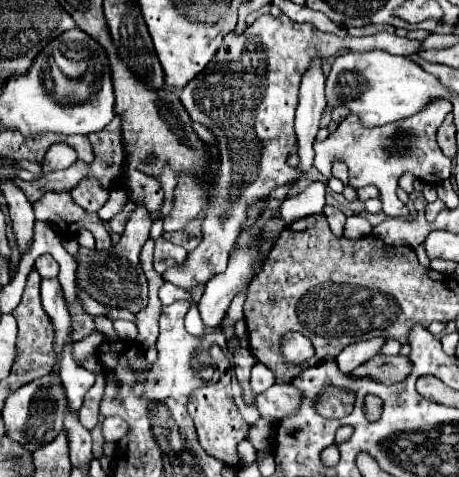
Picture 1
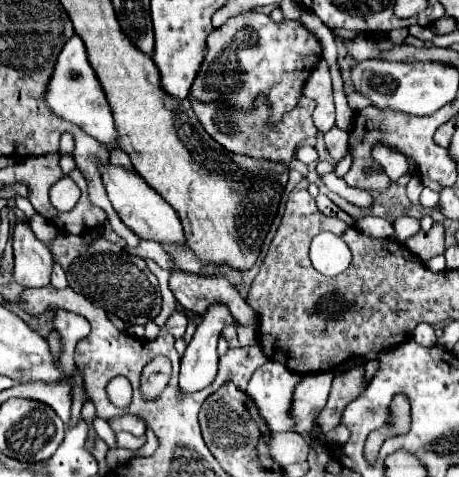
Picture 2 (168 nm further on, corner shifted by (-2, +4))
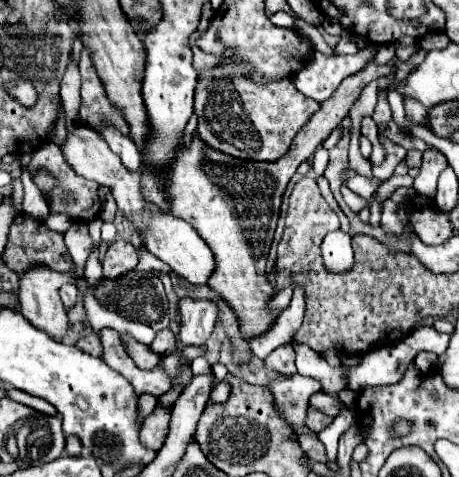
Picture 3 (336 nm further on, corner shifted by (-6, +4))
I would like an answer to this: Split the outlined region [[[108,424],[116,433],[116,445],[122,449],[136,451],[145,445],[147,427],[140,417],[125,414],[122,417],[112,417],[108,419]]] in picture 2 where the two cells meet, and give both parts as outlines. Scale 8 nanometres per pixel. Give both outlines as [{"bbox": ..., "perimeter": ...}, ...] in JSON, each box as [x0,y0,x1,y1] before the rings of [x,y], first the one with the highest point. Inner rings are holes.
[{"bbox":[107,414,147,436],"perimeter":[[[130,414],[122,415],[122,417],[112,417],[112,419],[108,419],[107,421],[115,433],[129,432],[134,436],[142,436],[145,435],[147,429],[140,417]]]},{"bbox":[116,432,146,451],"perimeter":[[[129,432],[116,433],[116,445],[118,445],[119,448],[129,449],[130,451],[140,449],[142,445],[145,445],[146,440],[146,435],[134,436]]]}]

